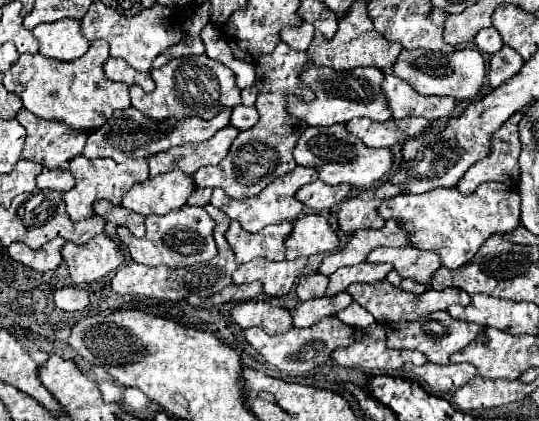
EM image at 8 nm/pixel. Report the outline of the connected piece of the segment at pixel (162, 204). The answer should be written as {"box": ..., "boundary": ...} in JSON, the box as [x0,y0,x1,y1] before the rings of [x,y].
{"box":[122,171,194,215],"boundary":[[[182,171],[164,173],[134,185],[122,199],[122,207],[140,215],[166,215],[174,205],[184,205],[194,191],[194,179]]]}

